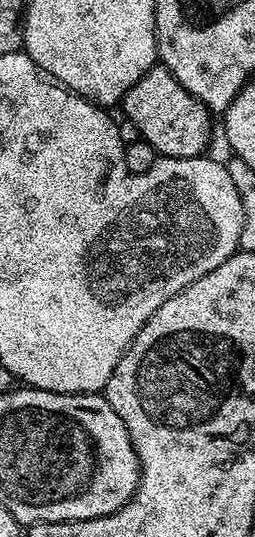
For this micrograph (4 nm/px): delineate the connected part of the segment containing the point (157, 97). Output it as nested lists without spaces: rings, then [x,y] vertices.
[[[152,66],[150,72],[126,92],[123,117],[134,122],[139,137],[156,149],[160,158],[199,158],[208,149],[213,115],[164,66]]]

